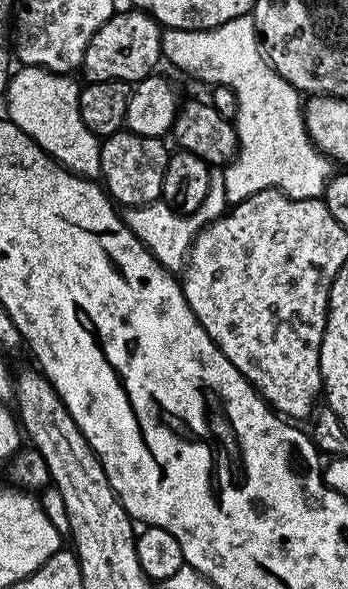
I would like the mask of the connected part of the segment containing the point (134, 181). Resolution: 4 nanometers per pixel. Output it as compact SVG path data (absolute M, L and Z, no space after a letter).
M125 129L101 140L100 179L106 194L115 204L129 209L147 207L149 203L156 203L162 199L164 173L168 169L168 161L172 154L171 148L166 148L162 142L159 137L144 137Z

